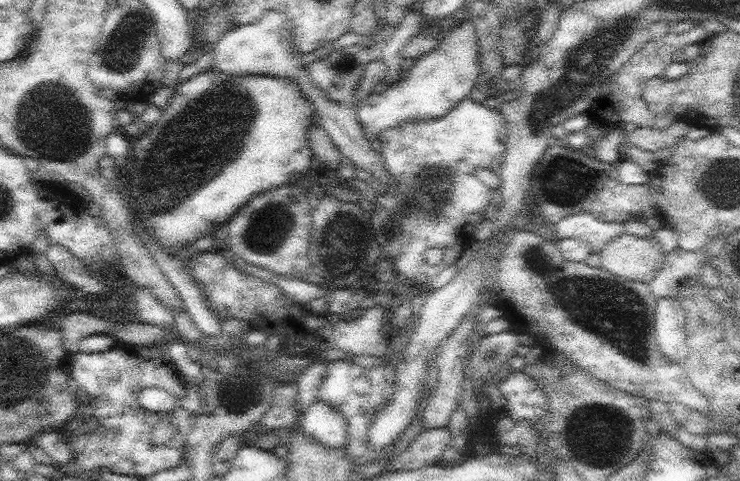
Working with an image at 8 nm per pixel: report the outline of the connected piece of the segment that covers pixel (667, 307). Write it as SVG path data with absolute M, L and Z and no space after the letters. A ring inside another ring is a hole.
M676 299L660 300L655 310L654 333L662 354L681 365L689 353L685 329L687 314Z

